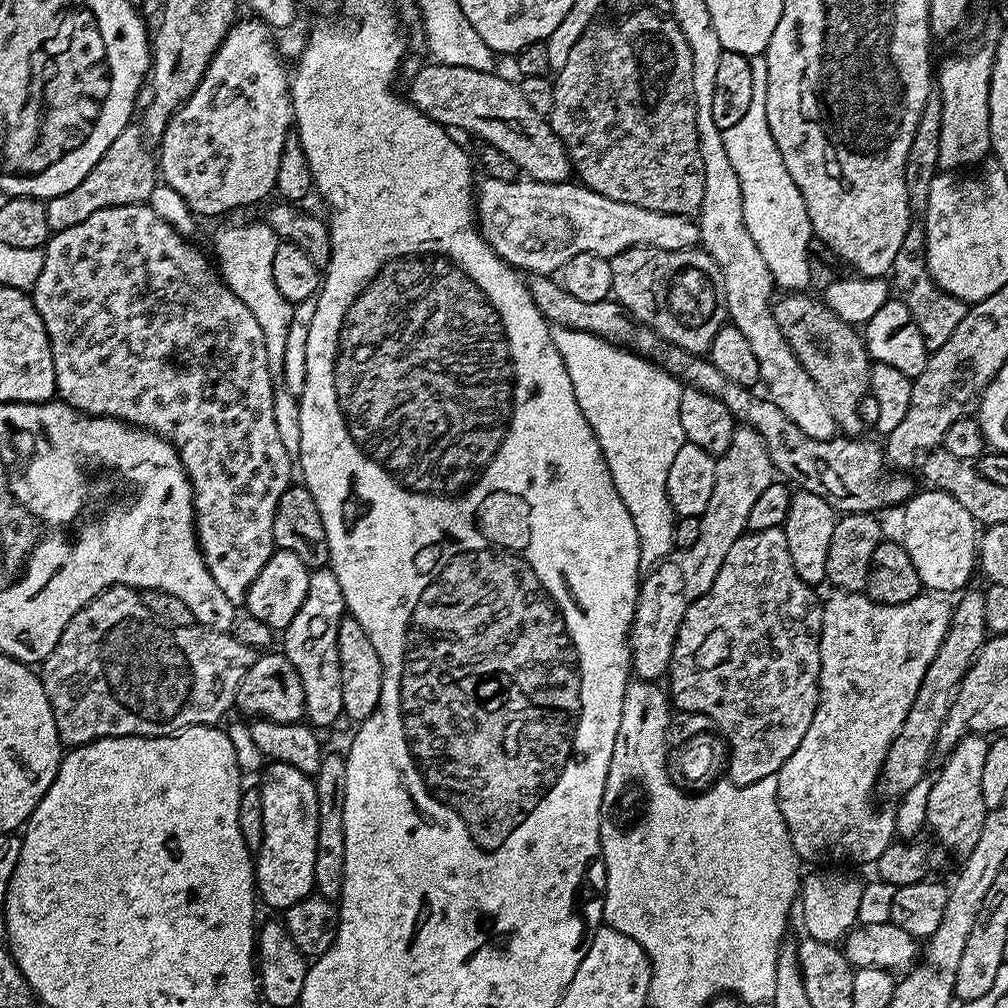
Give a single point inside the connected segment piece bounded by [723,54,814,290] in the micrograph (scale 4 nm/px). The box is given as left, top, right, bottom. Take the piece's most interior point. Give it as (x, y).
(772, 206)

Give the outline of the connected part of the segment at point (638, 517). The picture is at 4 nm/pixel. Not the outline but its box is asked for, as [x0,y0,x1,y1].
[552,327,686,566]

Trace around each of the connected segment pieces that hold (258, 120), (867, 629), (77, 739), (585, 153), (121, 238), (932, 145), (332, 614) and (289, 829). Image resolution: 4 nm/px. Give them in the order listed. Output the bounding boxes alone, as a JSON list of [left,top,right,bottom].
[[158,18,294,217],[775,590,953,866],[42,584,257,746],[550,8,704,217],[30,204,293,606],[890,94,969,353],[283,567,346,730],[254,762,318,910]]

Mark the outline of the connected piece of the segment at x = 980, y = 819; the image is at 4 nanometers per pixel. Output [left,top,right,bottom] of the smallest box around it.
[927,734,990,858]

